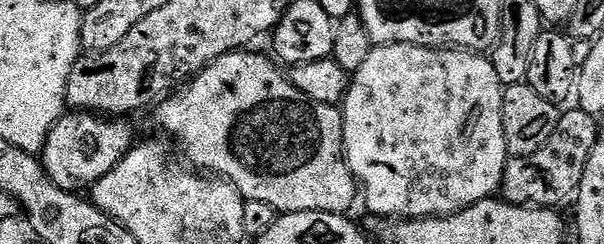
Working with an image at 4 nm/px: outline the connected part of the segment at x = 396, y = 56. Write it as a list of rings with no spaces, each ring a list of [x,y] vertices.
[[[378,45],[370,48],[363,67],[352,74],[349,92],[343,102],[343,139],[345,140],[345,162],[353,172],[356,184],[365,192],[365,205],[377,217],[396,219],[420,219],[422,217],[449,217],[461,209],[480,201],[488,201],[501,188],[505,162],[510,155],[507,139],[503,135],[503,111],[501,90],[503,86],[495,67],[488,56],[473,51],[430,47],[427,45]]]

